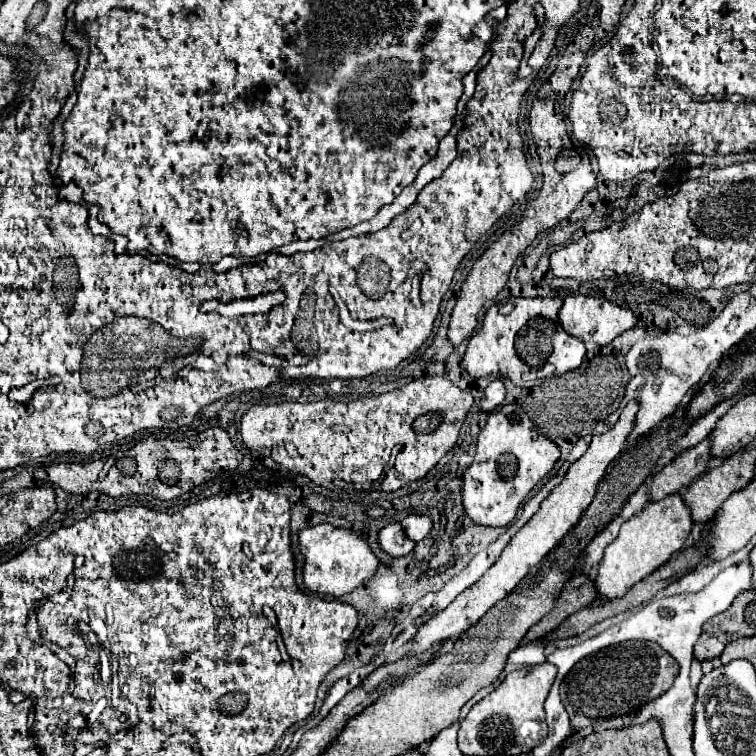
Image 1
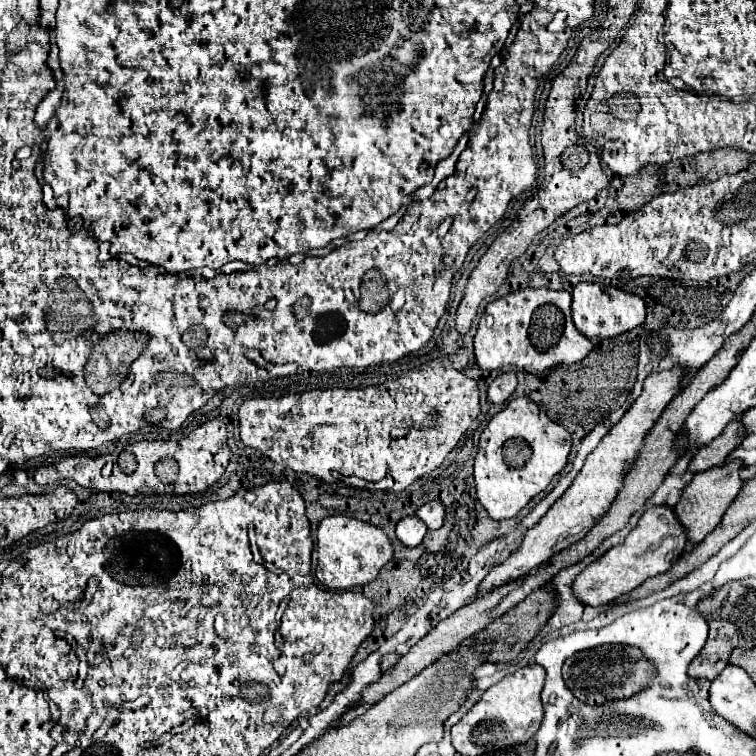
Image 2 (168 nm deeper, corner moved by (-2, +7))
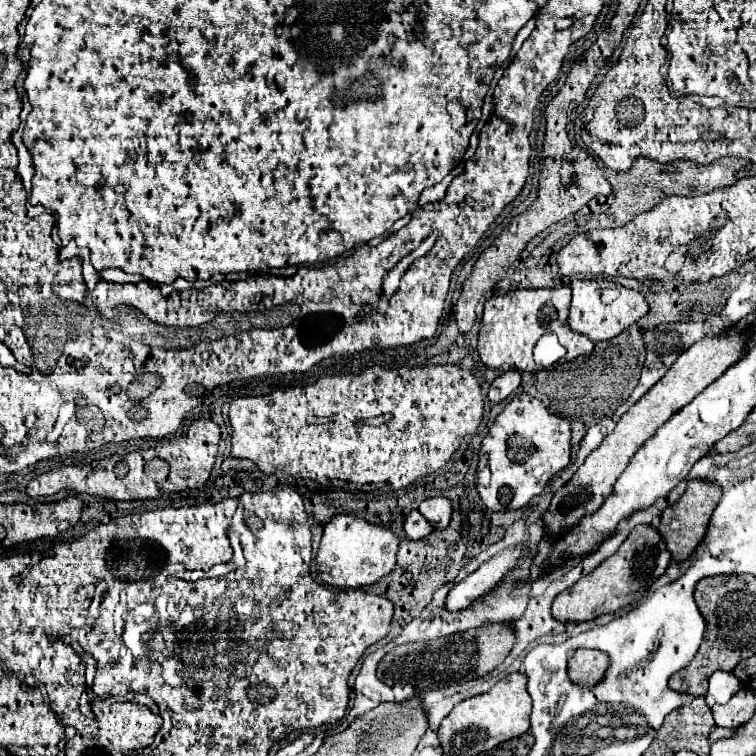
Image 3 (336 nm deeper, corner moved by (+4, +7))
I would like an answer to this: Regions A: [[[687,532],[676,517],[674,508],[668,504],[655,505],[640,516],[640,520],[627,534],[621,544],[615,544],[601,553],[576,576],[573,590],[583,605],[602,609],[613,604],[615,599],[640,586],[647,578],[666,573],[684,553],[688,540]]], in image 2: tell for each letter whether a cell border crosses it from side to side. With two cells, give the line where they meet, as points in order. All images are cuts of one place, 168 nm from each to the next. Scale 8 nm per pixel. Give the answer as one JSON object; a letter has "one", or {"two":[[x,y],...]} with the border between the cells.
{"A":"one"}

